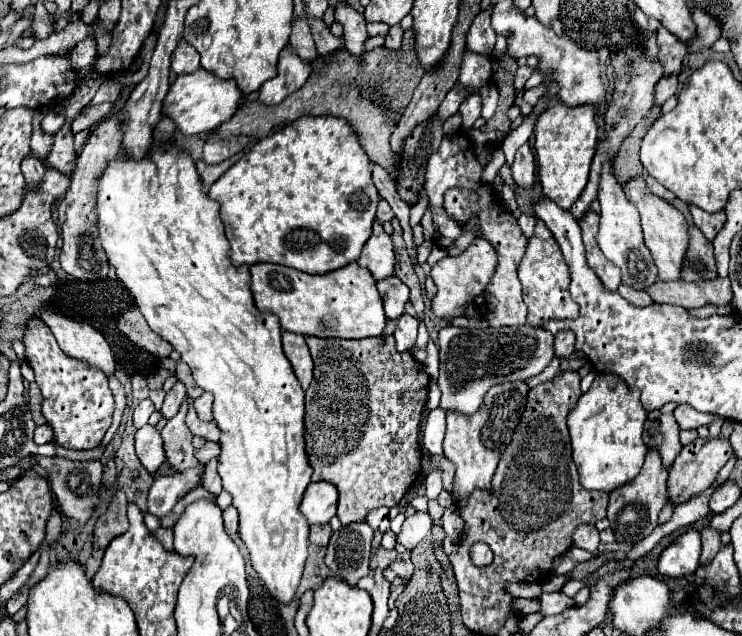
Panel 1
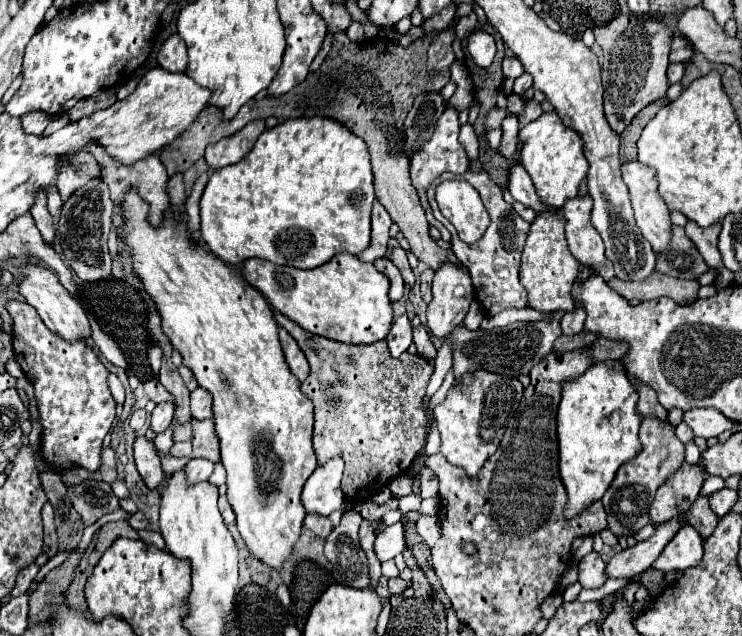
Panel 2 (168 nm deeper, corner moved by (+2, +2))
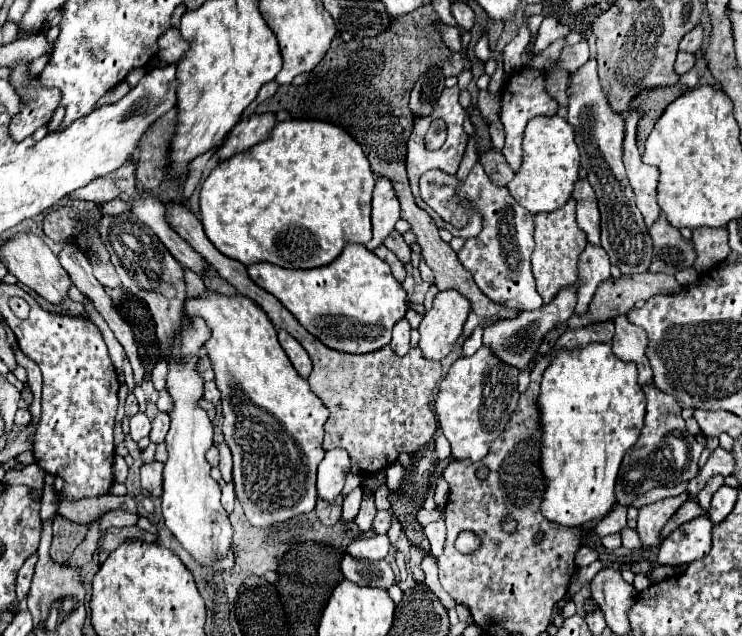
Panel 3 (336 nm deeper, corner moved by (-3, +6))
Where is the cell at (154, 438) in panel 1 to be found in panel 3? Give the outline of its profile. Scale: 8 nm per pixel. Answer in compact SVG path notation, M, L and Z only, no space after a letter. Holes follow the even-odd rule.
M150 462L144 464L140 470L140 482L142 488L148 490L152 496L160 496L162 494L162 462Z

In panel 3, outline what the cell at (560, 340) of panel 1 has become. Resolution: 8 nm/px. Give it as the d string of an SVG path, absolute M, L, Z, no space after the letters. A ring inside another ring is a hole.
M586 244L580 262L578 262L578 304L576 304L576 314L584 314L588 310L588 304L602 280L610 278L610 260L608 254L604 252L602 246Z

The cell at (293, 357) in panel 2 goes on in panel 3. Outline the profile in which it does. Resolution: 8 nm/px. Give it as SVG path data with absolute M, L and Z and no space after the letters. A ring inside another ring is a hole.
M278 330L278 342L280 342L280 346L284 348L286 356L290 358L292 366L296 368L296 372L298 372L300 376L308 378L310 372L312 372L312 360L310 360L310 356L306 354L306 350L300 346L300 342L298 342L296 338L292 338L286 330Z

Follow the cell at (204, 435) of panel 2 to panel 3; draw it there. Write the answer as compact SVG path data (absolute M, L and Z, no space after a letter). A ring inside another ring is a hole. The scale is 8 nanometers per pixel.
M218 444L220 448L220 472L222 472L222 478L226 482L232 482L232 456L230 456L230 448L226 444Z

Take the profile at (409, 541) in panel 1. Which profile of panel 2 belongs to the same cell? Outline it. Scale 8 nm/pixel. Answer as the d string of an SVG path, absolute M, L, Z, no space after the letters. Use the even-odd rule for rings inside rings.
M397 522L393 526L387 526L383 532L377 534L375 540L375 552L381 562L395 558L405 550L405 522Z

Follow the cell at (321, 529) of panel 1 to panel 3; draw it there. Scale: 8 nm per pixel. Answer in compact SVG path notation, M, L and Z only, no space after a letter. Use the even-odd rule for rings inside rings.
M318 498L318 502L316 502L316 516L320 518L320 522L324 526L332 526L332 524L336 524L340 520L342 508L336 506L336 504L330 504L330 502L322 500L322 498Z

